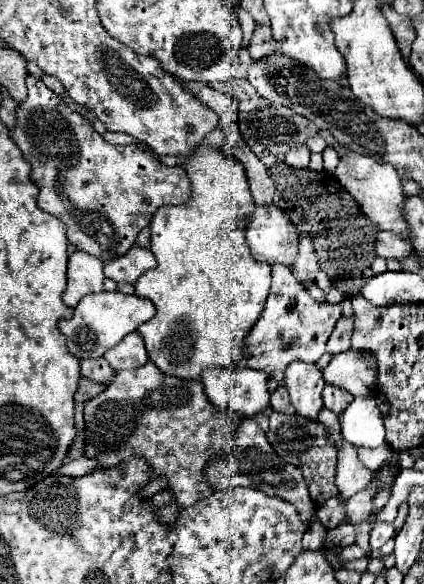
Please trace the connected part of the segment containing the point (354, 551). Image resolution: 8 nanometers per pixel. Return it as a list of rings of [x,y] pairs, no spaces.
[[[353,544],[353,546],[347,546],[345,550],[341,550],[341,554],[339,554],[339,558],[341,560],[349,560],[349,558],[369,558],[369,552],[365,552],[365,550],[361,550],[357,544]]]

